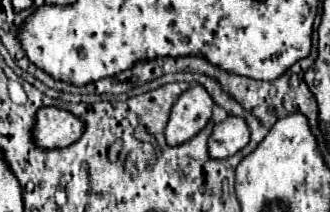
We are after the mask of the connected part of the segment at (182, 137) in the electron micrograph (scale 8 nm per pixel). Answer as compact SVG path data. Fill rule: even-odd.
M202 85L184 91L180 99L174 103L170 121L166 125L168 145L186 143L198 131L202 131L206 123L212 119L212 109L214 109L214 101Z

